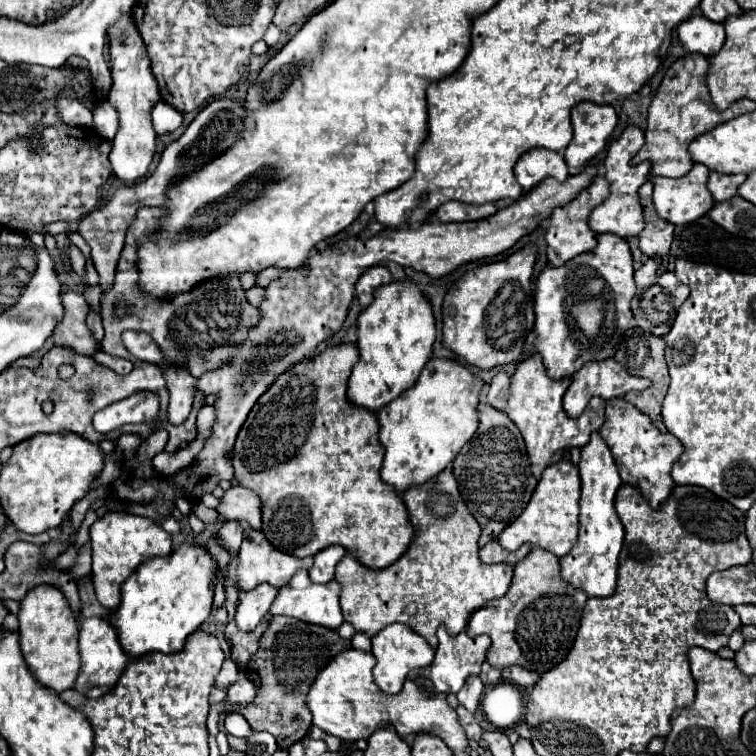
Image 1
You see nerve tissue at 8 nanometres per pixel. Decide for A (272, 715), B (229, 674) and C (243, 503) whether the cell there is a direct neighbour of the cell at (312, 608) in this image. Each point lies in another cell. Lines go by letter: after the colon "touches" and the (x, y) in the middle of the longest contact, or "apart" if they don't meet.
A: touches (305, 622)
B: apart
C: apart

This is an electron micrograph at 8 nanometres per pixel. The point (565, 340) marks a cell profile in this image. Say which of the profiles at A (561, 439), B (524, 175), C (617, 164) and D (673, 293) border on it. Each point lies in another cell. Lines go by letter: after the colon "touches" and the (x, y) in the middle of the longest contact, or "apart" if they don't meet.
A: touches (545, 368)
B: apart
C: touches (613, 234)
D: touches (633, 297)

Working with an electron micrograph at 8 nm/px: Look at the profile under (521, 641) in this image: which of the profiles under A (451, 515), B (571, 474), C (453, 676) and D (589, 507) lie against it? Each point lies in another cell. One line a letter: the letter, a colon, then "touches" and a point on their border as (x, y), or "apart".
A: touches (493, 599)
B: touches (546, 550)
C: touches (479, 635)
D: touches (569, 583)

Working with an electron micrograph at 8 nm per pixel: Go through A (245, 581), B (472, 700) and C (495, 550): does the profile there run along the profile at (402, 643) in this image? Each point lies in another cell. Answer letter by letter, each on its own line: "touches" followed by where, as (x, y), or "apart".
A: apart
B: apart
C: apart

